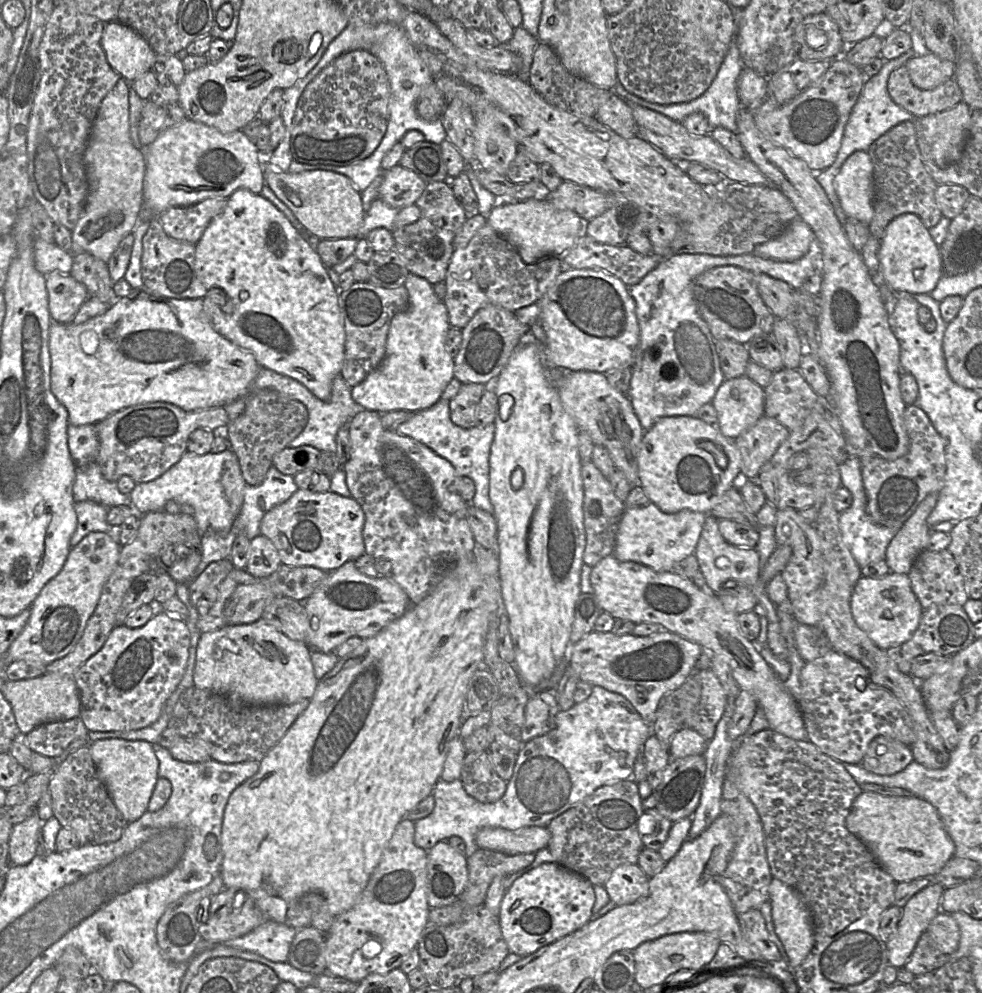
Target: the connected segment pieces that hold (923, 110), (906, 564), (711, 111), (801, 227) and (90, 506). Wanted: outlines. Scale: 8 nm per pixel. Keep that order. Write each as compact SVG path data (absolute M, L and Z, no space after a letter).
M905 65L890 74L887 88L892 100L915 118L943 112L963 101L962 91L955 79L933 90L922 90L913 85Z
M931 493L919 504L889 543L885 562L890 572L907 574L929 542L931 527L927 518L934 509L939 493Z
M737 7L730 8L733 11L735 19L734 40L730 43L728 52L720 66L716 78L712 82L711 86L700 97L686 103L661 105L648 102L634 94L629 93L619 81L617 81L617 83L613 87L613 92L619 97L623 98L627 103L634 103L642 107L648 108L676 122L682 122L690 114L697 112L702 113L707 118L710 124L710 128L722 127L733 133L736 133L737 135L736 116L742 106L737 93L737 81L742 69L744 68L744 64L741 59L740 51L736 41L736 25L738 25L741 20L741 11L743 11L743 9Z
M798 217L779 236L757 245L752 253L764 259L792 262L805 256L814 242L812 229Z
M92 501L74 503L76 528L70 539L70 549L92 532L107 533L112 526L107 522L108 507Z

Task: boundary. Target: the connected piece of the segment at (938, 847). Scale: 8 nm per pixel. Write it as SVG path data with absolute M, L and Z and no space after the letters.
M861 792L847 815L846 827L866 845L896 883L935 876L955 855L955 845L938 811L918 796Z

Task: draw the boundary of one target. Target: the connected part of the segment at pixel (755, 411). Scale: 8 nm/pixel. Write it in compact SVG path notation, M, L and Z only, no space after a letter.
M746 375L724 379L712 399L721 433L736 439L764 415L764 389Z

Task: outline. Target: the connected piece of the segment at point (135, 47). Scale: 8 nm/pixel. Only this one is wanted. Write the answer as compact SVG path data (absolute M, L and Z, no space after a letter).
M117 20L105 24L101 46L109 65L128 82L152 70L155 52L141 35Z

